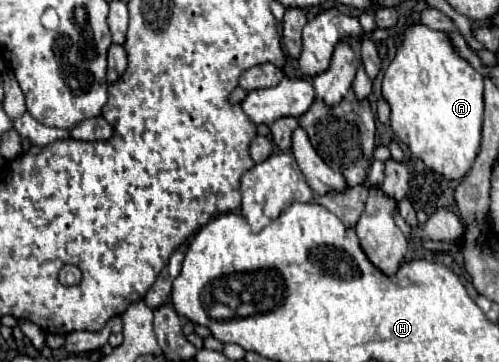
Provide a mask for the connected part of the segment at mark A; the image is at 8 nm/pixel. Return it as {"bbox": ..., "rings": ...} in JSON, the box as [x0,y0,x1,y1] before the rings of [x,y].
{"bbox":[383,22,483,180],"rings":[[[413,22],[405,28],[403,40],[383,76],[383,100],[391,106],[393,132],[417,158],[425,162],[427,168],[441,172],[447,180],[461,180],[469,172],[481,144],[483,76],[459,56],[447,32],[431,30],[421,22]]]}

